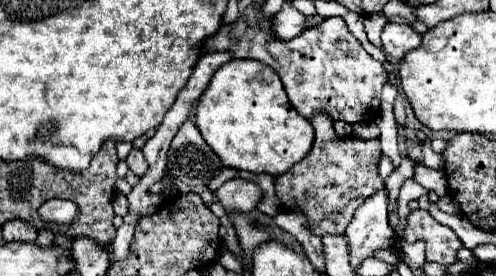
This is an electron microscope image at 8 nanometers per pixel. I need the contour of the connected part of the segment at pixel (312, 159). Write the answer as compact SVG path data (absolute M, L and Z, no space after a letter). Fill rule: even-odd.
M317 113L311 119L311 125L315 129L313 149L303 161L293 165L289 173L275 179L275 193L287 209L297 205L305 213L315 235L343 235L355 209L385 187L377 171L381 145L379 139L339 139L333 121L325 117L325 113Z

